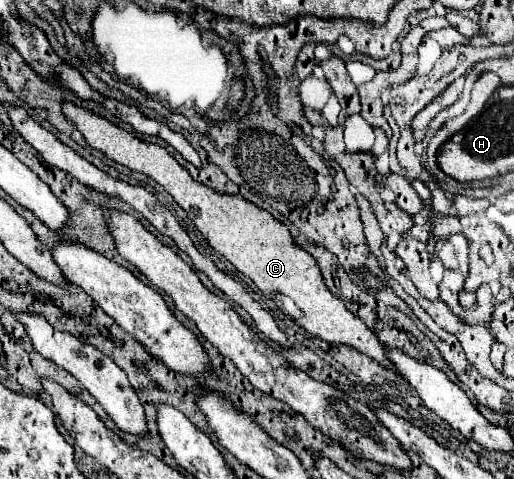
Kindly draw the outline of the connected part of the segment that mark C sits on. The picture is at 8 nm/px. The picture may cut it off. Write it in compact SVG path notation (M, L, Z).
M64 103L62 109L66 117L76 123L80 133L90 143L90 147L106 153L116 163L122 163L124 167L144 173L156 183L160 183L176 199L176 203L188 213L188 217L198 227L198 231L206 237L206 241L218 253L222 253L240 273L248 275L262 293L268 295L280 293L290 297L304 313L302 319L296 319L300 327L324 339L326 343L350 345L360 353L368 355L370 359L378 361L382 367L390 371L396 369L392 361L386 357L386 347L378 341L376 333L368 329L360 317L350 313L344 301L340 301L336 295L328 291L314 257L294 243L284 223L274 219L268 211L246 201L242 195L222 195L202 183L196 183L190 177L190 173L164 147L144 143L134 135L126 133L124 129L112 125L104 117L86 111L82 107L76 107L72 103Z

